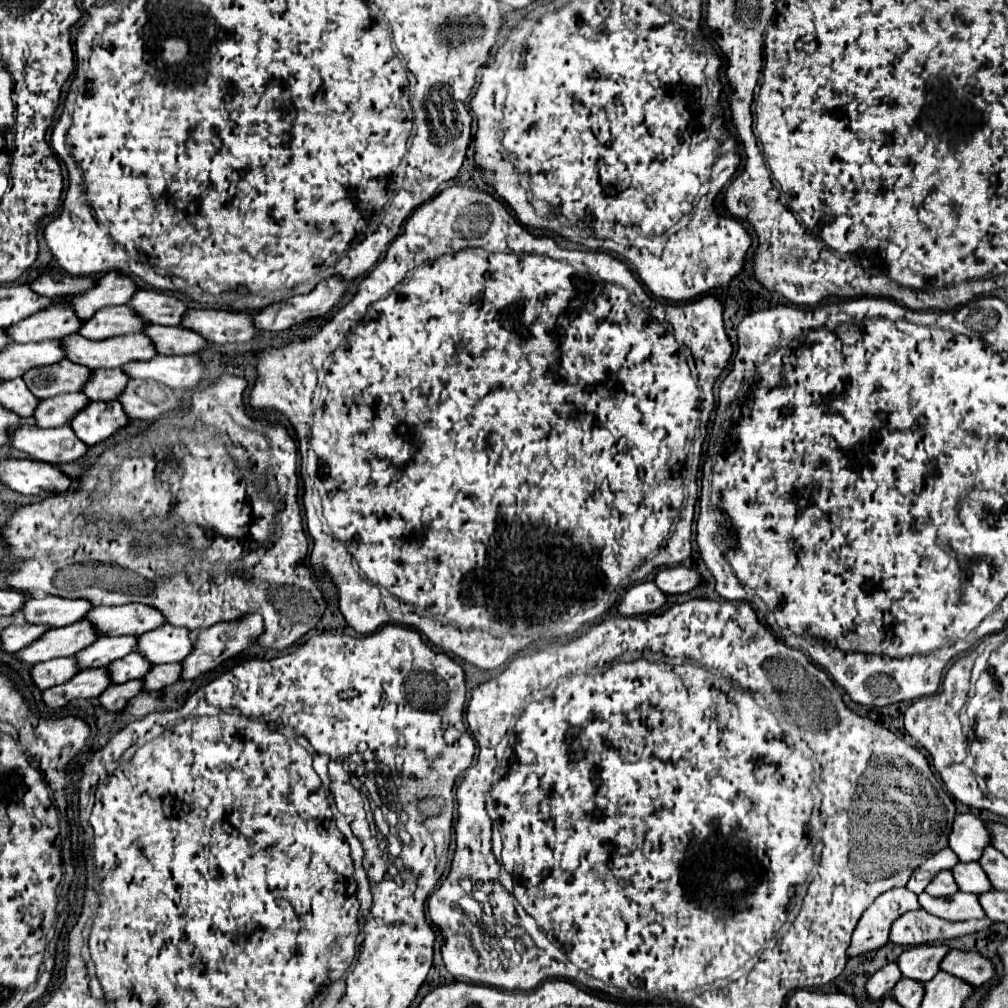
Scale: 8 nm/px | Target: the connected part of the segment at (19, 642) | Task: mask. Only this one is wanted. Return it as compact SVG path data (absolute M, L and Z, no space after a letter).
M11 624L1 632L3 640L3 650L7 652L17 652L23 646L29 646L35 642L35 638L41 638L51 626L37 626L37 624Z

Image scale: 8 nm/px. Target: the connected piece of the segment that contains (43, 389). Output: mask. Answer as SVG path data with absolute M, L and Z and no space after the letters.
M65 358L53 366L29 370L23 380L27 382L29 390L37 394L37 398L51 398L65 392L81 392L91 376L93 370Z

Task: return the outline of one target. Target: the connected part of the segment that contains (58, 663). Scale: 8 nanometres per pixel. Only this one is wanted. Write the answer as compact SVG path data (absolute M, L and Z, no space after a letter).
M73 656L69 658L53 658L47 662L41 662L37 666L31 668L31 676L35 686L39 686L41 690L47 690L51 686L69 682L69 678L73 678L79 672L79 664Z

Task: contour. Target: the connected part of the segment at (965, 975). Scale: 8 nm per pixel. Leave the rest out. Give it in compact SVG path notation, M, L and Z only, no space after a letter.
M951 950L945 956L945 962L941 962L941 970L965 982L971 982L973 986L983 986L995 976L993 962L975 950L969 950L969 952Z

